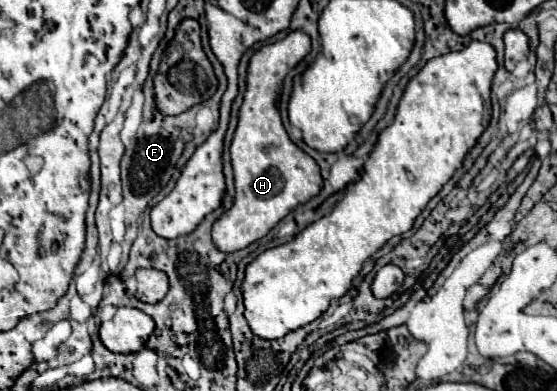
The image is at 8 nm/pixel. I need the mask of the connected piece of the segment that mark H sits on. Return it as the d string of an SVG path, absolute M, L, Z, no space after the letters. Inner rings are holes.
M292 31L284 39L260 47L248 63L244 103L240 107L238 127L230 145L236 187L234 205L212 225L212 241L222 253L240 251L262 239L296 205L318 195L322 187L320 167L290 141L276 107L276 83L284 81L286 73L304 55L308 55L308 51L310 37L304 31Z

